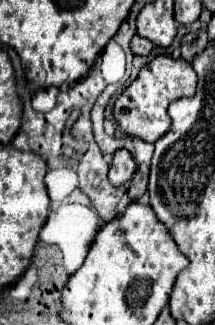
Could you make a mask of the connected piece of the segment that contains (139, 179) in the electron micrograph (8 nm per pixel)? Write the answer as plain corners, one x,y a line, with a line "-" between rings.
142,163
142,165
138,165
138,169
136,169
136,173
134,173
134,177
132,177
130,185
128,185
128,195
130,195
130,199
132,199
132,201
140,199
142,193
146,191
146,185
148,185
148,165

